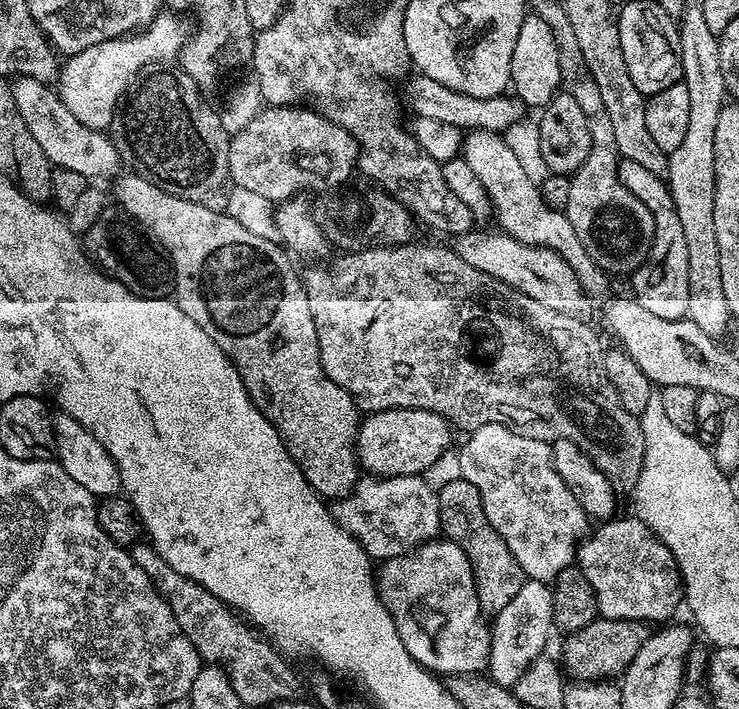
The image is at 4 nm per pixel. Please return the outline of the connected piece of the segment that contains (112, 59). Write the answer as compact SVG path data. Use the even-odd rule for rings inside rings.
M164 10L143 30L119 36L116 40L98 42L98 46L86 46L86 50L67 57L58 73L58 93L67 110L82 126L98 132L111 129L112 119L142 70L179 57L184 43L190 38L190 24L184 20L187 19L183 15Z

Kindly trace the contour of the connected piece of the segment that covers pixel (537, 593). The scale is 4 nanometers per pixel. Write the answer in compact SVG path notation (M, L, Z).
M525 579L522 590L510 598L510 602L495 613L491 621L490 658L487 675L498 686L511 689L535 660L545 655L548 635L554 632L552 623L552 589L545 581Z

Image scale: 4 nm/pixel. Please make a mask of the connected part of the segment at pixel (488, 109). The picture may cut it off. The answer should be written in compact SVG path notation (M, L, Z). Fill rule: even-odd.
M420 73L409 77L405 84L404 96L412 114L417 117L440 120L452 124L461 130L477 130L502 134L510 126L519 123L526 114L526 106L512 94L492 96L490 99L478 99L473 95L462 94L450 87L434 81Z

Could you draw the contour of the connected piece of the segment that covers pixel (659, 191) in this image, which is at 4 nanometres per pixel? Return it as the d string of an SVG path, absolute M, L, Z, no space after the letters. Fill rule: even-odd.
M621 159L620 178L634 194L652 212L656 223L655 239L660 240L666 247L672 248L676 244L676 252L649 251L648 259L642 267L631 273L634 298L643 308L650 310L650 314L667 320L683 320L688 315L690 302L690 262L686 255L686 234L682 232L682 222L678 220L676 207L672 201L672 194L667 183L657 173L646 170L646 166L638 166L638 162Z

